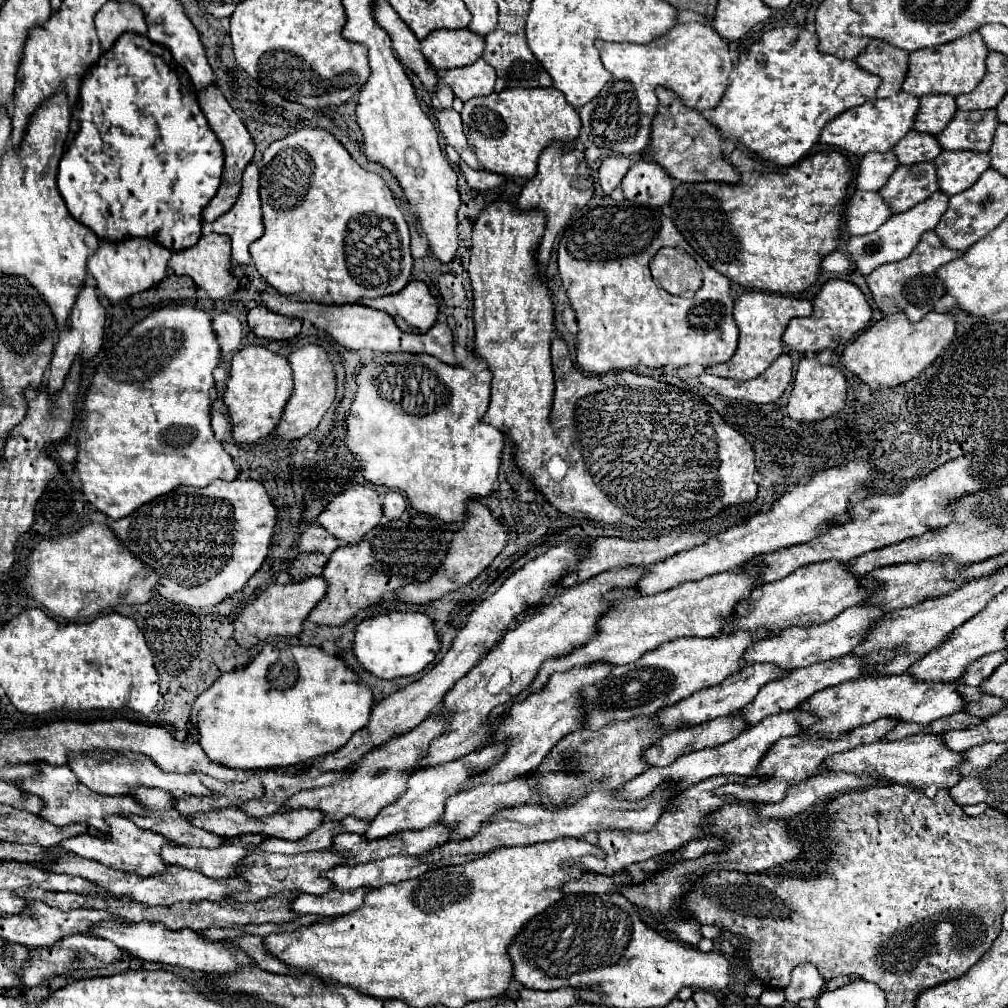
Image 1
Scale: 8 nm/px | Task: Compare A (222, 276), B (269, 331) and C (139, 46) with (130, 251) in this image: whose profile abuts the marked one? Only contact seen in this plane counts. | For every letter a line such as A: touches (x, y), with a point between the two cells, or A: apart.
A: touches (168, 259)
B: apart
C: touches (139, 237)

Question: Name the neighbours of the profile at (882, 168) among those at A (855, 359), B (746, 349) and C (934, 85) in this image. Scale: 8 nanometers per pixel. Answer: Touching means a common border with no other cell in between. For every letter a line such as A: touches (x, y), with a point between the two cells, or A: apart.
A: apart
B: apart
C: apart

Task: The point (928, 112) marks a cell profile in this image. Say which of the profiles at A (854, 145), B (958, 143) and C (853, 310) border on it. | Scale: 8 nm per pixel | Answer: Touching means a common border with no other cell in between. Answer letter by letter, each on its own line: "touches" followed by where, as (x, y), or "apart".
A: touches (915, 114)
B: touches (946, 125)
C: apart

